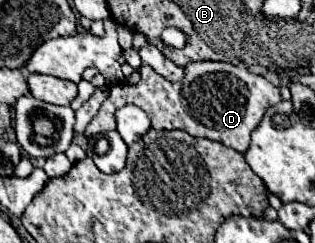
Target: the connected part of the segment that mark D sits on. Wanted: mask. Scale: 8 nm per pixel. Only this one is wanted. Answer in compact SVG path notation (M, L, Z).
M193 62L187 66L183 82L177 84L167 82L149 66L141 66L141 82L137 86L123 82L109 88L109 98L85 128L85 136L91 138L113 130L115 110L125 104L135 104L149 116L151 126L157 130L185 130L195 138L209 138L245 154L251 142L251 132L259 126L265 110L281 100L281 92L275 84L229 62Z

